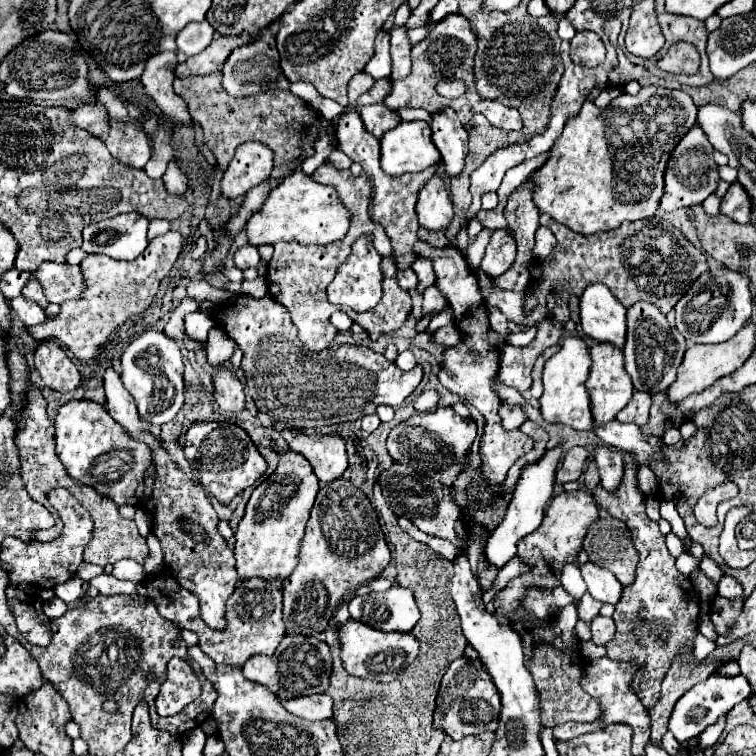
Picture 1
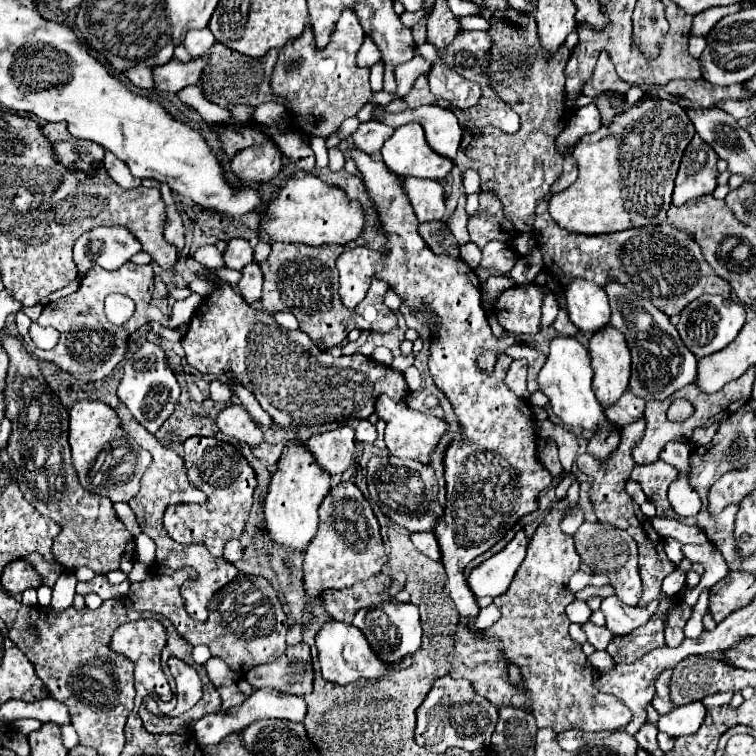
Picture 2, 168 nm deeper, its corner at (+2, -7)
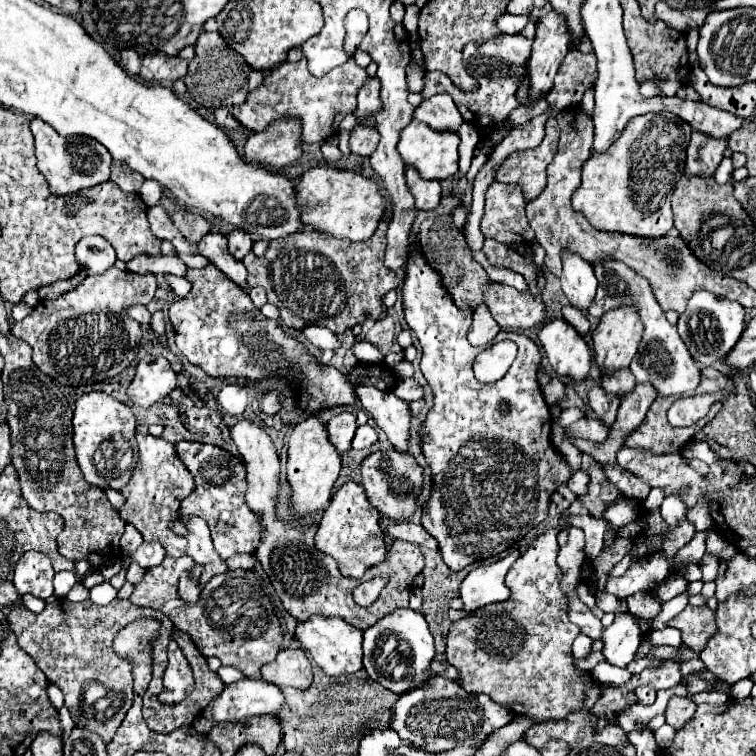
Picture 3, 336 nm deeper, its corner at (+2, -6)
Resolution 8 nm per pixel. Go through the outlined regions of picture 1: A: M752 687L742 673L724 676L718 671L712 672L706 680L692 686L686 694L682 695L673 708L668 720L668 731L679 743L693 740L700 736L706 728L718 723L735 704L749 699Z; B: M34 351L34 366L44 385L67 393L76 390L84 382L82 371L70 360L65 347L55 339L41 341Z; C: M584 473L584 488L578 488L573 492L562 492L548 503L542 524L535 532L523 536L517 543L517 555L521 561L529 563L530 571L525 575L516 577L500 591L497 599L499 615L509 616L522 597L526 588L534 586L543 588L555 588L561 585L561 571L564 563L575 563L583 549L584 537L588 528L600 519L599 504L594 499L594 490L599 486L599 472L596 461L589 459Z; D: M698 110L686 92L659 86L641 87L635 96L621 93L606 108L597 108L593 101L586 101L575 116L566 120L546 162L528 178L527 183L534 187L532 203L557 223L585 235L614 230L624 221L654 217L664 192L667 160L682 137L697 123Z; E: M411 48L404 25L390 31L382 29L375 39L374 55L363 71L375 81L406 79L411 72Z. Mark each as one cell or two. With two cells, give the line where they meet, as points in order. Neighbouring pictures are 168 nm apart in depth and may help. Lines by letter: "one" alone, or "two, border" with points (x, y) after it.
A: one
B: one
C: one
D: one
E: two, border (389, 31), (390, 73), (388, 77)

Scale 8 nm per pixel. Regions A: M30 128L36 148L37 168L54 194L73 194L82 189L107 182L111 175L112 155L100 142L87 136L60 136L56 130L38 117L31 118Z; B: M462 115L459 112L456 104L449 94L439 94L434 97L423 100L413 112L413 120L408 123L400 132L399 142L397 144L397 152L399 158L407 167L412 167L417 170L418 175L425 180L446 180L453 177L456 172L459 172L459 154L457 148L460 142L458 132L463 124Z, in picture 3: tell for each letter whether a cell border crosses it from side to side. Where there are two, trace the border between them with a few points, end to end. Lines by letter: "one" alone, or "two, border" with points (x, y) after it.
A: one
B: two, border (413, 120), (426, 123), (432, 129), (439, 132), (456, 133)

